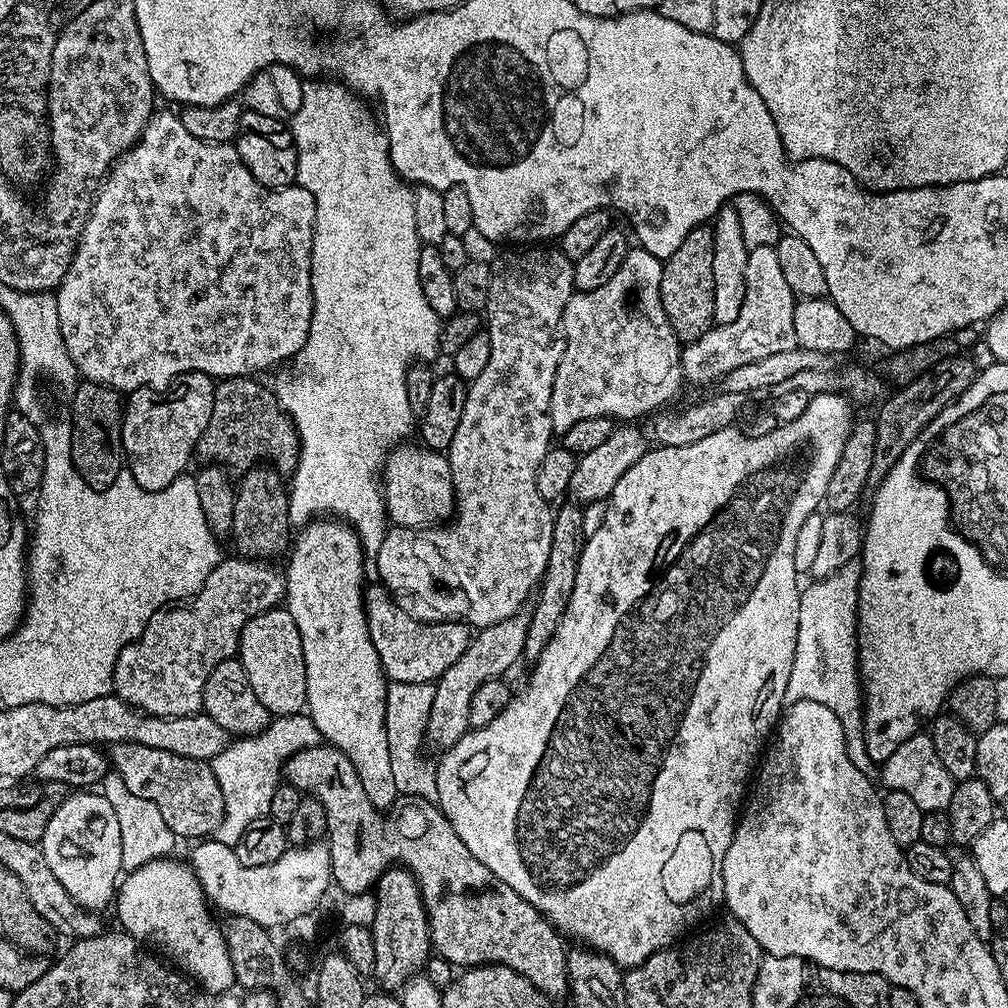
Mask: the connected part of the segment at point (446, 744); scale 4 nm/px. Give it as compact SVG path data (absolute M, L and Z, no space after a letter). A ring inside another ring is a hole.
M521 610L515 616L502 622L494 622L490 626L479 629L473 635L470 646L446 674L442 674L434 684L434 706L430 710L427 743L437 744L440 750L454 746L458 738L469 732L470 702L478 691L478 686L487 680L499 680L519 661L526 646L526 630L528 629L529 613Z

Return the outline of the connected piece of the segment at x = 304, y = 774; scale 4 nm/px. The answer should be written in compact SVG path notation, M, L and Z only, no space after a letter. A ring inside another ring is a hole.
M331 746L307 748L294 753L284 765L282 776L287 783L300 789L301 793L320 802L322 810L326 810L326 843L330 850L332 879L336 886L347 892L367 893L381 874L395 862L412 873L420 888L424 908L428 911L428 932L432 936L435 955L440 955L452 964L468 964L464 966L501 964L503 968L514 970L526 978L552 1002L556 1002L559 996L569 995L565 937L556 931L554 925L537 908L510 890L506 882L486 870L486 866L482 866L482 862L478 862L478 858L466 850L466 842L458 838L454 826L450 826L450 822L433 801L412 798L404 802L404 805L399 805L400 813L392 810L385 815L373 806L370 798L366 798L366 790L362 790L362 782L358 782L358 774L354 770L354 762L350 762L346 754Z

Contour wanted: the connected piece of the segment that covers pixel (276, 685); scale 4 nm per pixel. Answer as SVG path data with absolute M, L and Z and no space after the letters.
M274 607L246 622L240 635L238 659L250 682L250 690L254 690L258 702L266 706L269 714L278 717L305 711L308 695L302 634L298 634L298 625L290 618L287 607Z

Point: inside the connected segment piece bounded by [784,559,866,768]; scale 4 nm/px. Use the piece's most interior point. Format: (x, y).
(825, 669)

